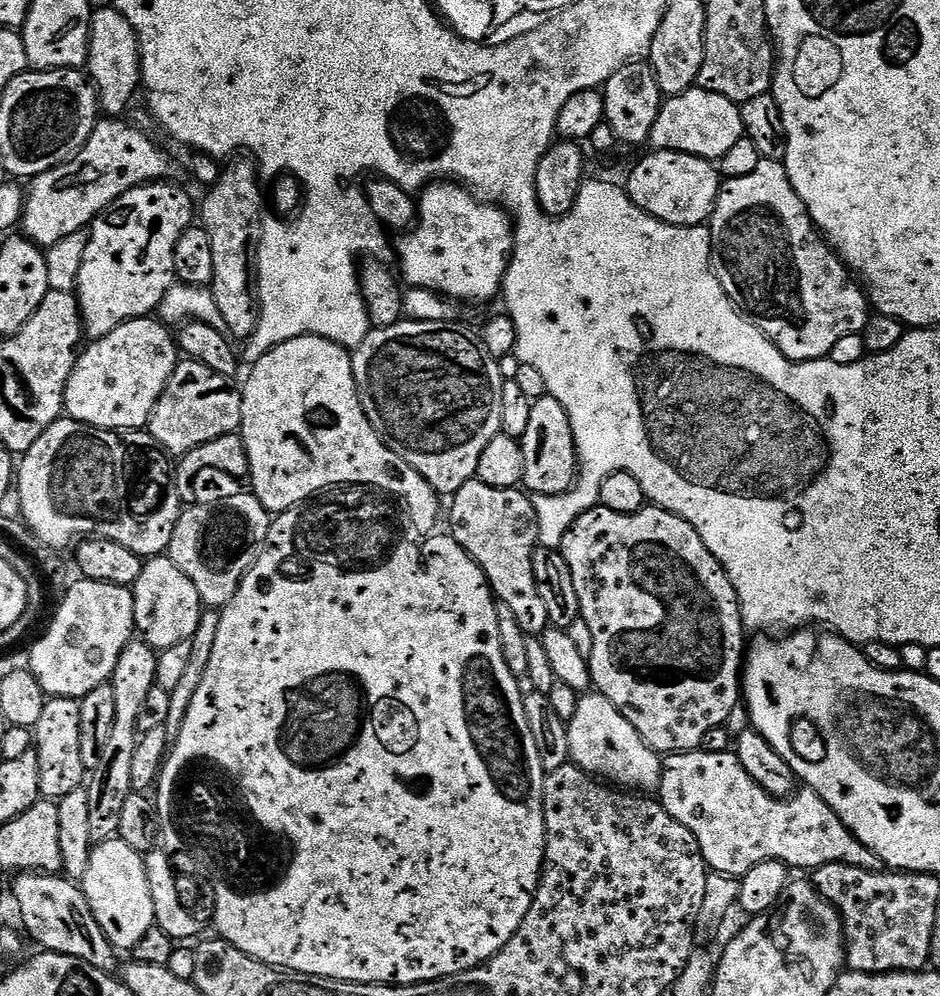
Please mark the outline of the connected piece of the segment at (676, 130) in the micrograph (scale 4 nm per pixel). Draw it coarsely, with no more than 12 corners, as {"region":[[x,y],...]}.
{"region":[[693,86],[661,103],[650,144],[718,162],[740,105]]}

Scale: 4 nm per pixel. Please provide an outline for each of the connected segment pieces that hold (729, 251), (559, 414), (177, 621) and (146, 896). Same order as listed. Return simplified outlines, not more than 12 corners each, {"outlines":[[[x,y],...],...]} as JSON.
{"outlines":[[[781,161],[724,180],[722,290],[787,360],[863,333],[869,297]],[[532,401],[520,436],[522,484],[533,497],[576,482],[574,430],[562,402]],[[168,555],[145,559],[131,589],[139,639],[192,639],[194,582]],[[93,847],[82,887],[102,934],[131,950],[154,927],[144,856]]]}

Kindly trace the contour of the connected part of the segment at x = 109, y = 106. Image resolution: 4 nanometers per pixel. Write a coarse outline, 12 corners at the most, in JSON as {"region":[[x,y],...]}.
{"region":[[120,9],[93,11],[87,75],[109,117],[141,87],[140,43]]}

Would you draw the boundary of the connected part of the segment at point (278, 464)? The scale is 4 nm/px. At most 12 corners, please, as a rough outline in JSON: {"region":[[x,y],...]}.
{"region":[[303,335],[240,392],[250,491],[279,514],[338,478],[442,497],[370,426],[349,349]]}

